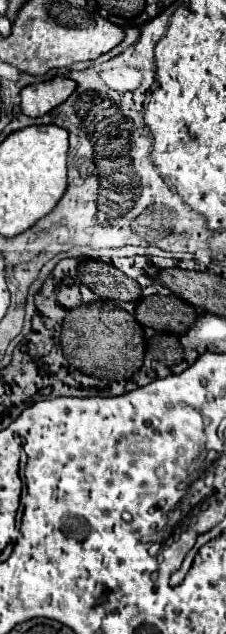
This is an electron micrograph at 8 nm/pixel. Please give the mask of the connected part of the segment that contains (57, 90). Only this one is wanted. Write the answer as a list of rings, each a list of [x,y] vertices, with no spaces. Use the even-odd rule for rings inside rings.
[[[52,77],[48,81],[26,85],[20,91],[20,109],[28,117],[40,117],[70,97],[74,81],[68,77]]]

